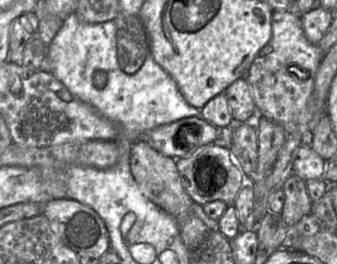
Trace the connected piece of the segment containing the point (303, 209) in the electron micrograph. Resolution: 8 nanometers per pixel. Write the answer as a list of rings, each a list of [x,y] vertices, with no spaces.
[[[295,174],[288,177],[282,189],[285,200],[281,217],[287,227],[291,227],[311,213],[312,201],[307,192],[306,181]]]

